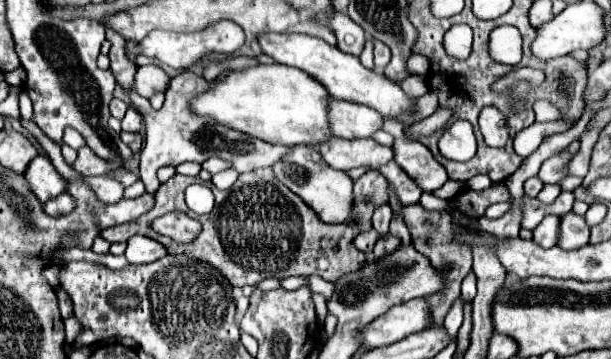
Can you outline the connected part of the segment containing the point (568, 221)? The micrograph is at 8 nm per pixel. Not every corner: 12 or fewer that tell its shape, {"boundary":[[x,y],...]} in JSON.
{"boundary":[[584,216],[560,218],[556,246],[564,250],[588,244],[590,226]]}

